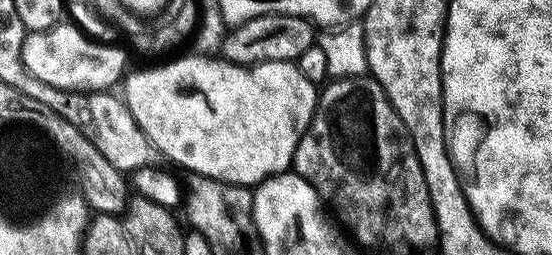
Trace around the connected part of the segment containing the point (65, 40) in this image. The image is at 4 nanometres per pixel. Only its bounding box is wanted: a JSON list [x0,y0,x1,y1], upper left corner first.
[21,24,126,92]

